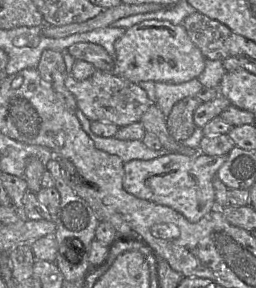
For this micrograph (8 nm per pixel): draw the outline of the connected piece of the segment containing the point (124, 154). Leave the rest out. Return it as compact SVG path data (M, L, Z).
M76 107L75 114L86 134L99 150L118 156L124 163L133 159L151 160L166 153L163 148L152 150L144 145L141 140L119 140L116 137L101 137L91 130L91 121Z

